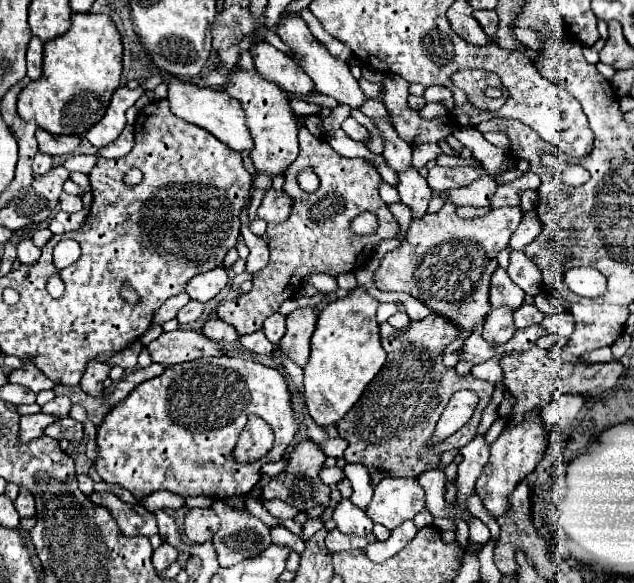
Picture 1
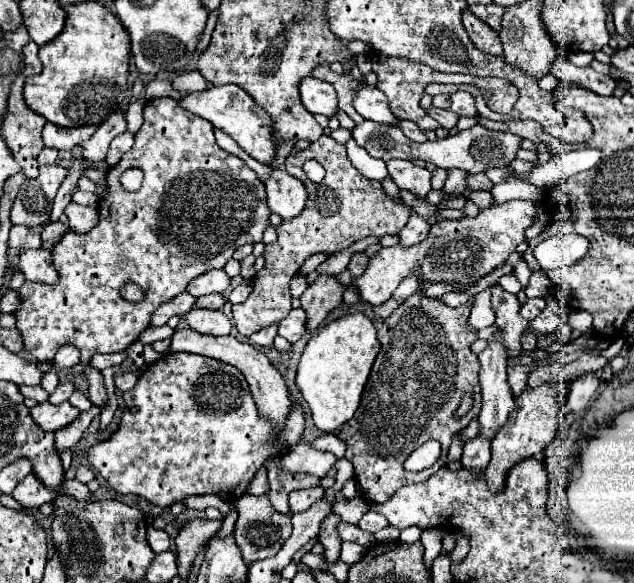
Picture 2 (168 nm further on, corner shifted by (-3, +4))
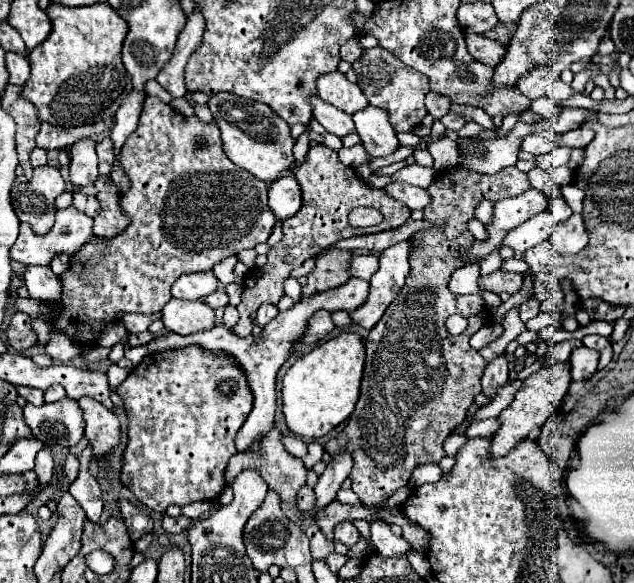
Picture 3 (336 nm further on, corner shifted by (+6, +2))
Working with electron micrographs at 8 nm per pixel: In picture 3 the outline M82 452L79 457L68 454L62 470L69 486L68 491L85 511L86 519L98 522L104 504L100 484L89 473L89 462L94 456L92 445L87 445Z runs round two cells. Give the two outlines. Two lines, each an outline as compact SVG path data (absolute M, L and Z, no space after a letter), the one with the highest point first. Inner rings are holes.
M87 445L82 452L78 457L80 464L78 478L74 483L68 483L68 491L71 495L74 495L75 500L79 502L83 511L85 511L86 519L98 522L104 509L104 504L102 502L100 484L89 473L89 462L94 456L92 445Z
M68 454L68 456L65 457L66 462L64 463L63 472L65 473L65 477L67 480L67 483L74 483L75 480L78 478L78 472L79 472L79 461L78 457L75 457L75 455Z

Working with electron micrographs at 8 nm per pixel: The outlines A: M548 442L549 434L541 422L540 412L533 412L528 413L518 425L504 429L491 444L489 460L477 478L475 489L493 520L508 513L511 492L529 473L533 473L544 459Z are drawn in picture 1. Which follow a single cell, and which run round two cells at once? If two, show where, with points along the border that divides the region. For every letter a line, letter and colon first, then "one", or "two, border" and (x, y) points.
A: one

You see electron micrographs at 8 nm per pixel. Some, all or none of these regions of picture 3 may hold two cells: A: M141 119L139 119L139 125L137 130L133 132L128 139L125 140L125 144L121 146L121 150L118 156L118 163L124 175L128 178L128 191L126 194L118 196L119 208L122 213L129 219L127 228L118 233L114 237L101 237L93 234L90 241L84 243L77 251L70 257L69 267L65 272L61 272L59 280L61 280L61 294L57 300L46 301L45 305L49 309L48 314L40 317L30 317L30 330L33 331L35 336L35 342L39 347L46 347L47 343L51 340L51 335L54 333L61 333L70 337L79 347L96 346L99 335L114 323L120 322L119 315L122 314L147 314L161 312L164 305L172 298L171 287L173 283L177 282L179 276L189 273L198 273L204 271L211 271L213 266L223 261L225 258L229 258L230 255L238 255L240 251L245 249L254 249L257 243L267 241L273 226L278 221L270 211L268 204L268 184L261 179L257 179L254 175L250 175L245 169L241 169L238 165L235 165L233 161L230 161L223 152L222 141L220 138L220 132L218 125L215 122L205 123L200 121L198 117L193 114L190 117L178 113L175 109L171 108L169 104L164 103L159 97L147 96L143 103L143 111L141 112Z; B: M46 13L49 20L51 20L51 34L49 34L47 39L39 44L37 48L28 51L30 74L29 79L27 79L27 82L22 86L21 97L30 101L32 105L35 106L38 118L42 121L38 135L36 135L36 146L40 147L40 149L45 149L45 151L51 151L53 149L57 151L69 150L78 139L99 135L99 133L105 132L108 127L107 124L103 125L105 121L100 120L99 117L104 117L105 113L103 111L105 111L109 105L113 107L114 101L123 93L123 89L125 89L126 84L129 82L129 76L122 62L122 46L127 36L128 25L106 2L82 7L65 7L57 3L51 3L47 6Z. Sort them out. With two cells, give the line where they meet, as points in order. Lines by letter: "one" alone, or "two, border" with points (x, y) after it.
A: one
B: two, border (101, 120), (68, 127), (42, 122)

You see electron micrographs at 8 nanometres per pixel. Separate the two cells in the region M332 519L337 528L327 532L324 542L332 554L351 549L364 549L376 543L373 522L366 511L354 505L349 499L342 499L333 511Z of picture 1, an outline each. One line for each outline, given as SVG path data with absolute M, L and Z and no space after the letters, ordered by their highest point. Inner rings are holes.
M342 499L333 511L332 519L341 533L354 536L367 536L373 530L371 517L366 511L354 505L349 499Z
M333 529L327 532L327 536L324 539L326 548L332 554L351 549L364 549L364 547L376 543L376 541L377 536L374 535L374 532L369 532L367 536L354 536L343 534L339 529Z

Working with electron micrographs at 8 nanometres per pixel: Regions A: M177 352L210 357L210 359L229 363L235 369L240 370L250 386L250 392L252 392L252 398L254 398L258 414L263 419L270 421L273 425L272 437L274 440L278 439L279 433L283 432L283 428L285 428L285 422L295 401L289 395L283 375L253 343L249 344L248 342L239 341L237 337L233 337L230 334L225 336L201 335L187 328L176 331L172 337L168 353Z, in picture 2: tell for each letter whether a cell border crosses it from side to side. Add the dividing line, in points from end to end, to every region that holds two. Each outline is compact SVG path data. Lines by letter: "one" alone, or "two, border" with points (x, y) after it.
A: one

